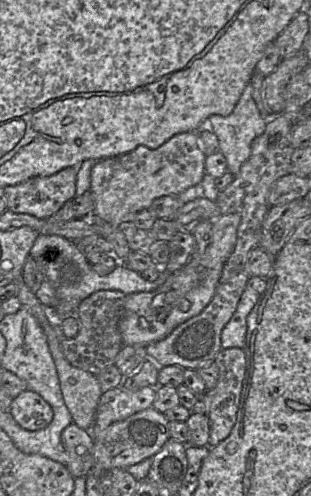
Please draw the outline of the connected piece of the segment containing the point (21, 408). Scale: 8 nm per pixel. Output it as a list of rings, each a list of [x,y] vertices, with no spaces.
[[[32,390],[13,398],[8,411],[22,428],[29,431],[45,429],[54,416],[52,407]]]

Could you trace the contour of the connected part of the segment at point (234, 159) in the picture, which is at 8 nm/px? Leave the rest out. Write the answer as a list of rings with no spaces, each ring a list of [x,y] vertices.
[[[251,85],[244,88],[234,110],[228,116],[212,115],[207,119],[208,127],[218,138],[219,151],[227,161],[227,171],[234,176],[238,174],[240,167],[251,155],[252,141],[265,131],[267,119],[259,112],[252,98]]]

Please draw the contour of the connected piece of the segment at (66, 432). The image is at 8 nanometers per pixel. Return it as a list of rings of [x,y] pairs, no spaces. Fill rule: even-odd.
[[[72,422],[63,430],[61,441],[68,454],[66,467],[71,475],[74,478],[86,477],[94,467],[94,439],[90,430]]]

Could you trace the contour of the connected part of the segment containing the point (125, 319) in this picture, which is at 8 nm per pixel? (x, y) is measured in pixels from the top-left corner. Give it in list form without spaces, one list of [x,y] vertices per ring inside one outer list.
[[[238,213],[220,215],[213,221],[211,242],[200,258],[190,258],[156,290],[127,295],[124,314],[119,323],[124,346],[148,346],[158,342],[177,326],[203,311],[213,298],[223,267],[234,250],[240,221]]]

